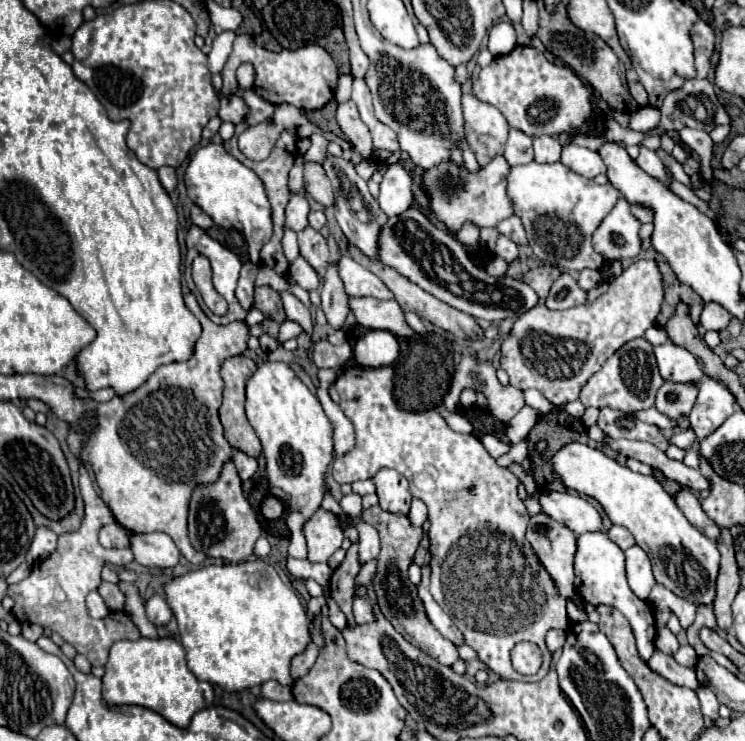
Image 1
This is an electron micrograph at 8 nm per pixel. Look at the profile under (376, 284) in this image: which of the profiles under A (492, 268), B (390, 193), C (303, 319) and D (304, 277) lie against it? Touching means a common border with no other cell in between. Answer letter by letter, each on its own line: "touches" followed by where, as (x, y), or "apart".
A: apart
B: apart
C: apart
D: apart

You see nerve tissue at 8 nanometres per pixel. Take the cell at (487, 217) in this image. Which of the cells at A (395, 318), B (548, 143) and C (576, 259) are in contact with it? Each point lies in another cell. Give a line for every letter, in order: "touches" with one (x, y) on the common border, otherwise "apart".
A: apart
B: apart
C: touches (507, 192)

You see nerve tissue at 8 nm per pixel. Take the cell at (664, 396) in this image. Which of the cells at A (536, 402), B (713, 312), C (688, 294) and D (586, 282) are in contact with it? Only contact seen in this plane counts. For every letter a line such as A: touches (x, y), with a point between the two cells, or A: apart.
A: apart
B: apart
C: apart
D: apart

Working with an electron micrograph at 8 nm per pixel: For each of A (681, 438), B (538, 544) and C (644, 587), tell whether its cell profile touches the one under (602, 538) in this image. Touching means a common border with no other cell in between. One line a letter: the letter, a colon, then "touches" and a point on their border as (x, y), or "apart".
A: apart
B: touches (573, 567)
C: touches (627, 580)

